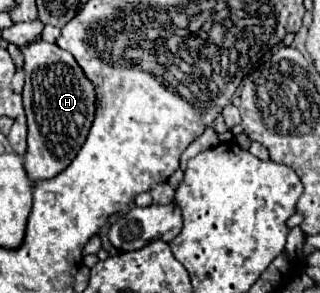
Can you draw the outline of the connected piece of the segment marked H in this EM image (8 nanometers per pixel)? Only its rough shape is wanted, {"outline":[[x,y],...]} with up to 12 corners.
{"outline":[[37,39],[23,51],[25,171],[51,179],[95,119],[75,57]]}

